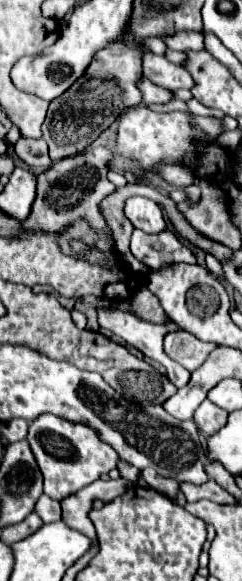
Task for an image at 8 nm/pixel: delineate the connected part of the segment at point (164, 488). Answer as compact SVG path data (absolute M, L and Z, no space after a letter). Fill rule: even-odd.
M151 468L141 470L141 476L143 476L143 480L145 480L151 488L155 488L155 490L163 492L167 498L173 498L173 496L177 494L177 490L179 490L179 484L177 484L177 482L173 482L173 480L167 480L167 478L159 476L159 474L157 474L155 470L151 470Z

